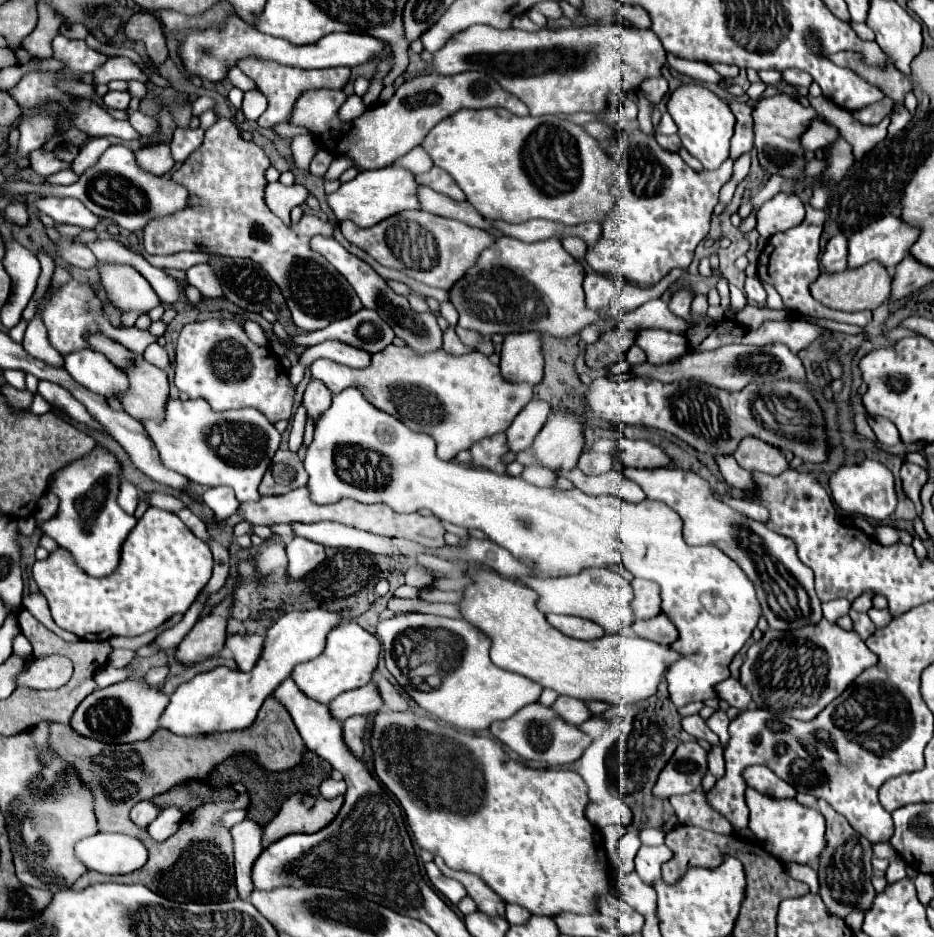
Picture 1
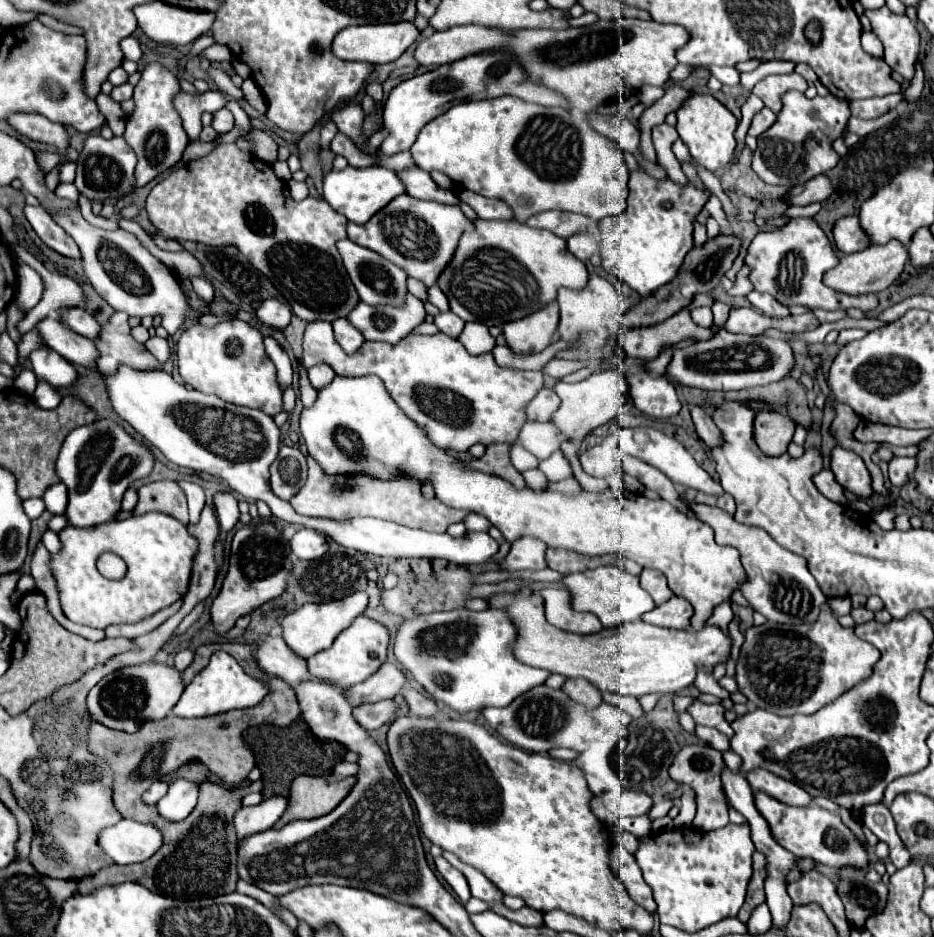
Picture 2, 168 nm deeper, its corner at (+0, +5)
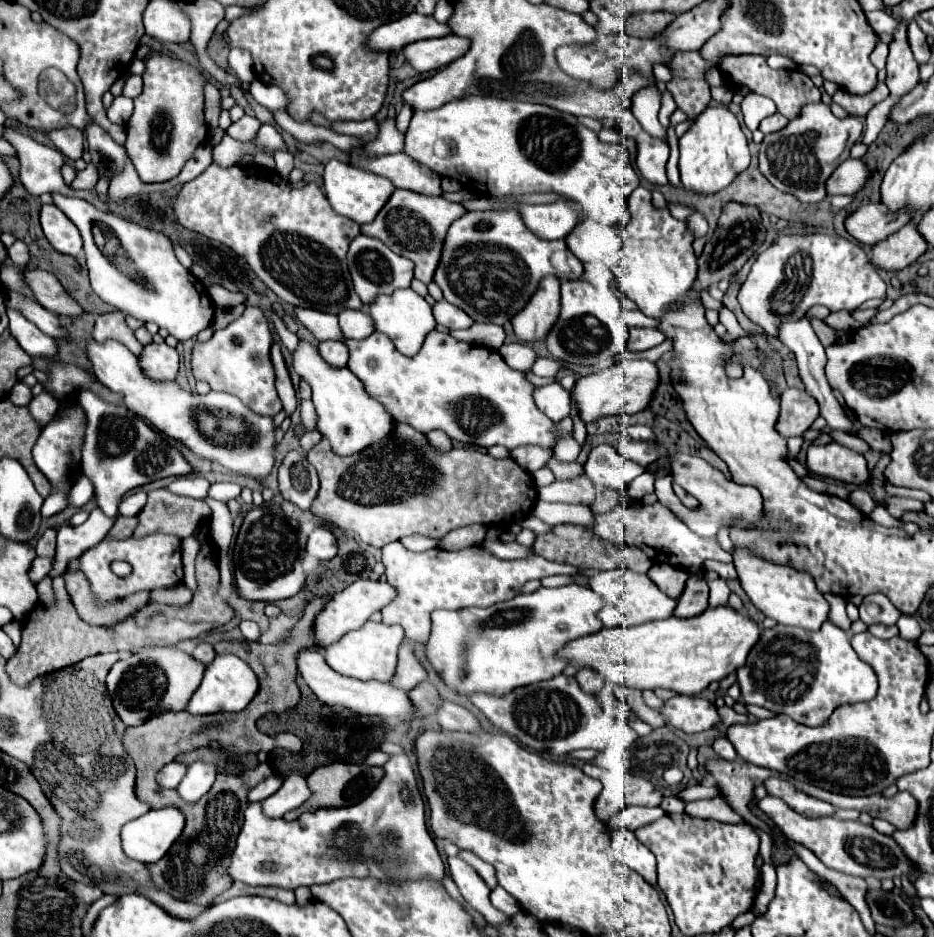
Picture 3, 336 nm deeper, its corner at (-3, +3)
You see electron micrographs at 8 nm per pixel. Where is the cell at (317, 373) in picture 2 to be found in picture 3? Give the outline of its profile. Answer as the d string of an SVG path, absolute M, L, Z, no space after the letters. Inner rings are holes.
M321 341L319 353L333 367L345 367L349 361L349 349L345 347L343 341Z

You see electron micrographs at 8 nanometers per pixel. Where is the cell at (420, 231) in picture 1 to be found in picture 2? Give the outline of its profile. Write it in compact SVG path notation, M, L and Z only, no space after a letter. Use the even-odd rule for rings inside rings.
M398 195L380 209L368 223L348 223L348 239L356 245L376 251L390 263L406 271L408 277L422 281L426 287L436 285L442 269L448 265L464 231L472 229L472 221L464 217L460 207L434 201L420 201L410 195Z

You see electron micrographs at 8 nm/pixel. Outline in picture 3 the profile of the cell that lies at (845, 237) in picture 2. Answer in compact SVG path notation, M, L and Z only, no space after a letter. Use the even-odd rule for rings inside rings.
M879 203L879 205L863 205L857 211L853 211L847 217L845 227L857 241L875 245L885 237L889 237L891 233L899 231L899 227L903 227L907 221L909 215L905 215L905 211L889 215L889 211L885 211L885 207L881 207Z

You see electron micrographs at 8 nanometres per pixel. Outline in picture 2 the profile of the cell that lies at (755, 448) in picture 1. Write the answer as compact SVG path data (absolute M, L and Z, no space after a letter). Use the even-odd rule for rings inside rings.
M762 411L754 417L754 441L762 449L762 453L782 455L792 441L794 427L794 421L786 415Z

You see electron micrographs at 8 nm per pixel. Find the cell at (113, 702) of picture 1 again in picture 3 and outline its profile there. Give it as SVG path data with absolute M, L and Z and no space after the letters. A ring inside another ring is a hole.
M145 647L125 659L119 659L111 667L107 675L107 689L117 715L127 725L141 725L163 711L185 709L189 697L197 691L203 679L203 671L203 663L197 663L197 659L177 647Z

